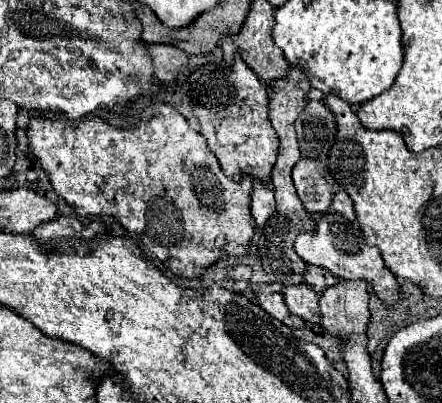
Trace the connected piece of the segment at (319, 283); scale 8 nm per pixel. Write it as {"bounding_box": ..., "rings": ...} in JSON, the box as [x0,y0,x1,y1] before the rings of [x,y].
{"bounding_box":[306,266,338,296],"rings":[[[308,266],[308,278],[306,278],[308,286],[320,296],[328,286],[336,286],[338,280],[334,276],[328,274],[328,270],[320,268],[320,266]]]}

